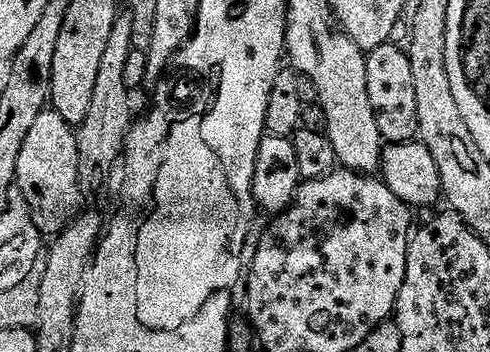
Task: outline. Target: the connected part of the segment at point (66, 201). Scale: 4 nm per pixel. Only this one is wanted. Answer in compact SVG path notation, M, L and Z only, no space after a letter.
M47 108L40 116L36 116L36 124L32 124L32 132L28 132L28 137L24 139L24 148L20 148L20 160L16 164L16 190L24 196L32 212L32 220L43 236L61 234L76 217L76 211L79 209L78 198L80 199L78 136L75 127L63 120L53 108Z

